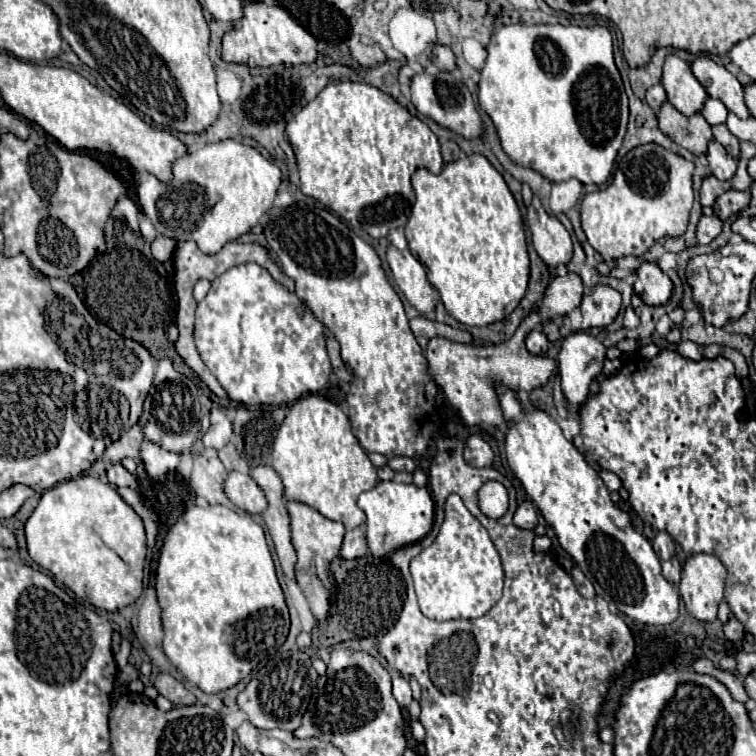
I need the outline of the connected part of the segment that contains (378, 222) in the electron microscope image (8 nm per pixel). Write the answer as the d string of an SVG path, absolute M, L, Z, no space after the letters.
M341 81L341 83L331 83L327 85L311 103L307 103L297 115L293 121L287 123L285 127L285 133L287 133L287 139L295 151L295 157L297 157L297 167L299 167L299 177L301 177L301 191L317 201L321 201L327 209L331 209L333 213L337 213L341 219L345 219L351 227L355 229L363 229L365 233L369 233L371 237L387 237L391 229L397 229L397 227L403 227L411 215L411 207L415 203L415 191L411 187L411 175L423 167L423 169L429 169L431 173L439 173L441 167L443 167L443 159L441 159L441 151L439 151L439 141L435 137L435 133L417 117L413 117L407 109L403 109L391 95L383 93L381 89L373 87L373 85L367 85L367 83L353 83L353 81Z

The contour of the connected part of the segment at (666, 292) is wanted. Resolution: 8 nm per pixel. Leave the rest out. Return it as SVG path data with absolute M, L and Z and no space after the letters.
M643 261L635 271L635 275L637 275L637 281L633 285L633 291L643 299L643 303L663 305L669 301L673 283L655 263Z

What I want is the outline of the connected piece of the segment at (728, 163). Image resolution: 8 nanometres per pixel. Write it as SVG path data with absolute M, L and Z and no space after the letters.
M715 139L709 143L709 149L707 149L707 161L709 161L709 169L711 173L717 177L717 179L731 179L735 175L735 169L737 169L737 163L731 155L727 155L727 151L723 149L721 143L717 143Z

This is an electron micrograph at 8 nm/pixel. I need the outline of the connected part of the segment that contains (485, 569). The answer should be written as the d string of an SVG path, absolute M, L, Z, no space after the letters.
M459 495L447 497L445 521L437 539L411 561L411 575L421 613L435 621L475 619L501 597L503 569L487 529L469 513Z

